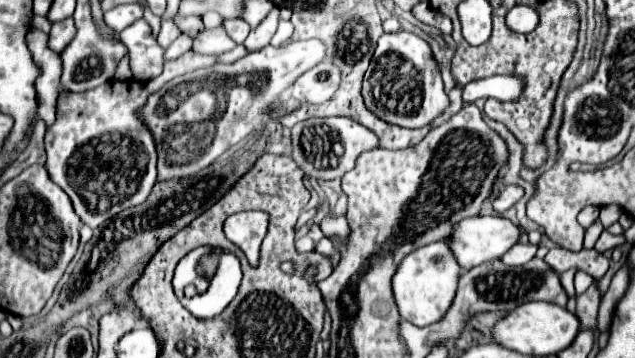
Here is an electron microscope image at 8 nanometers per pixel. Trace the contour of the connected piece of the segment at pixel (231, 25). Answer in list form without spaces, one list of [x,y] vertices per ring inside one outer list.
[[[224,19],[222,27],[226,29],[228,37],[234,39],[236,43],[244,43],[244,39],[250,33],[250,25],[246,21],[242,21],[242,19]]]

